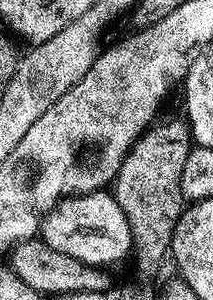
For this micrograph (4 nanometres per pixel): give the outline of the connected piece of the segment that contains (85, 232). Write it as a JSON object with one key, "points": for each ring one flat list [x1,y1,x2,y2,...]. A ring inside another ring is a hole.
{"points":[[110,192,86,193,80,197,66,198,67,210,58,214,56,219,44,220,41,226,42,236,49,247,61,251,61,255,73,255,86,265,106,267,126,259,132,252,131,232,125,219,125,211,115,202]]}

